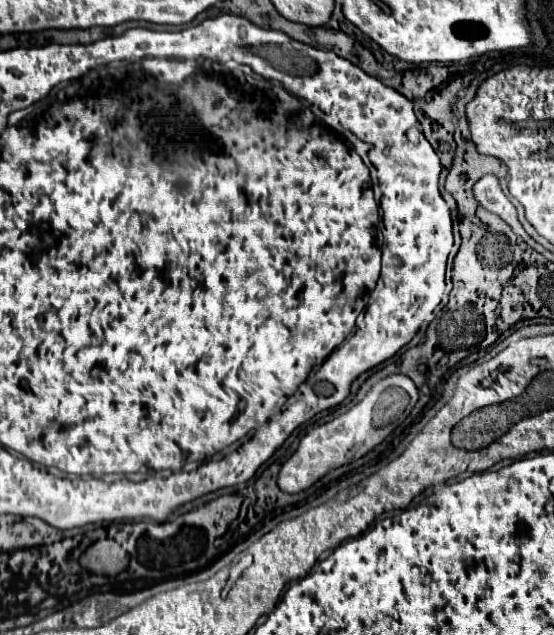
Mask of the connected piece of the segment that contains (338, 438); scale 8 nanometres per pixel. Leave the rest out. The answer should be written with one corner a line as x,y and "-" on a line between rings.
390,374
384,380
380,380
378,384
374,384
372,390
366,394
366,398
362,402
358,402
354,408
350,408
342,416
338,416
338,418
334,418
334,420
330,420
330,422
326,422
326,424
310,430
302,438
298,450
290,456
290,460
280,470
280,476
278,476
280,490
288,492
288,494
302,492
302,490
310,488
318,478
322,478
328,470
338,468
342,464
348,464
352,460
358,460
364,454
368,454
374,446
378,446
394,430
394,426
396,426
396,424
388,424
388,426
380,426
378,428
378,426
374,426
374,416
372,416
376,402
380,400
382,392
386,388
390,388
390,386
398,386
398,388
406,390
410,394
410,404
408,404
408,408
402,414
402,416
408,416
410,410
414,408
414,404
418,402
418,388
412,382
412,378
408,378
406,374

